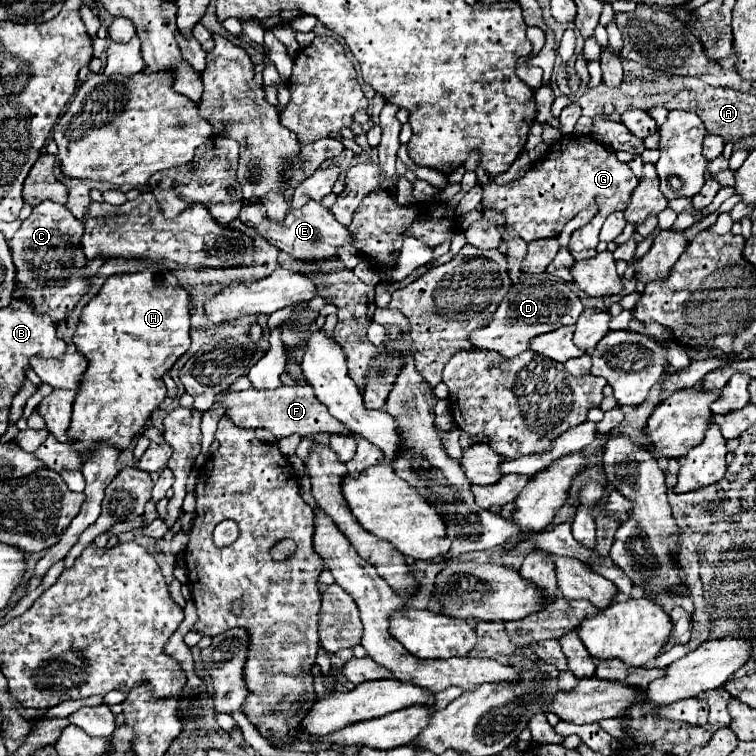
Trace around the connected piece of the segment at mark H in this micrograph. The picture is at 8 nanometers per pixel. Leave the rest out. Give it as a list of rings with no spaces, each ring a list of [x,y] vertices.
[[[169,271],[153,273],[127,273],[107,277],[101,291],[83,307],[81,321],[73,335],[73,345],[87,359],[87,371],[79,381],[79,389],[73,403],[73,419],[69,425],[69,439],[79,445],[73,445],[81,457],[87,457],[97,443],[107,443],[117,451],[131,447],[133,439],[145,429],[151,413],[165,399],[163,375],[173,367],[173,363],[189,349],[189,295],[185,289],[177,287],[177,277]]]

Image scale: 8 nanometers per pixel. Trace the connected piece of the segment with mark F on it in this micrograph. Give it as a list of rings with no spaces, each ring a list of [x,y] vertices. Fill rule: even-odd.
[[[291,385],[291,387],[277,387],[277,389],[247,389],[241,393],[221,393],[217,395],[219,401],[223,401],[223,405],[227,407],[227,415],[233,419],[233,423],[237,423],[237,427],[251,427],[251,429],[267,429],[271,431],[277,439],[281,437],[289,437],[293,433],[301,435],[301,437],[311,437],[317,433],[337,433],[337,435],[347,435],[349,429],[337,421],[335,417],[329,415],[327,407],[321,405],[317,401],[317,397],[313,395],[313,387],[305,385]]]

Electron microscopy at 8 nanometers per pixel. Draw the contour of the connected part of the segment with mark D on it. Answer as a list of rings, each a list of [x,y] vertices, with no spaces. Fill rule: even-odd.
[[[523,277],[519,283],[515,283],[505,295],[505,299],[499,303],[491,323],[485,329],[473,331],[469,335],[469,341],[475,349],[481,351],[497,351],[503,357],[515,357],[517,353],[523,353],[529,345],[529,341],[541,333],[553,331],[561,325],[573,325],[577,323],[579,315],[583,313],[583,303],[567,283],[543,283],[539,277]]]

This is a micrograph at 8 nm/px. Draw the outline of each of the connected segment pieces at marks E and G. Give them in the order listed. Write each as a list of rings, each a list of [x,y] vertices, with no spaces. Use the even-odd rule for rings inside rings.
[[[309,201],[301,209],[289,209],[285,219],[281,223],[273,221],[267,217],[267,211],[261,203],[249,203],[241,209],[239,219],[247,225],[253,227],[261,237],[265,237],[269,243],[273,243],[277,249],[289,253],[295,259],[321,259],[321,257],[331,257],[337,253],[337,247],[353,243],[353,237],[349,235],[349,229],[337,223],[333,213],[317,201]]]
[[[571,135],[549,147],[541,161],[535,161],[531,169],[509,185],[489,183],[483,187],[483,209],[505,213],[505,227],[513,229],[527,243],[535,239],[557,237],[565,223],[573,219],[581,209],[597,203],[601,213],[595,215],[585,227],[575,229],[569,241],[569,253],[575,259],[589,259],[597,251],[599,229],[613,211],[625,211],[631,201],[631,193],[637,187],[637,177],[627,163],[621,163],[613,151],[597,143],[589,135]]]

